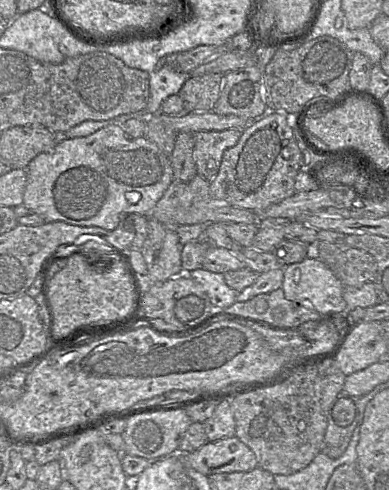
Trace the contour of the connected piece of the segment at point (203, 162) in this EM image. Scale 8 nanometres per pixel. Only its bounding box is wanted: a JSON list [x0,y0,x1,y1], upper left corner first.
[194,129,243,183]

